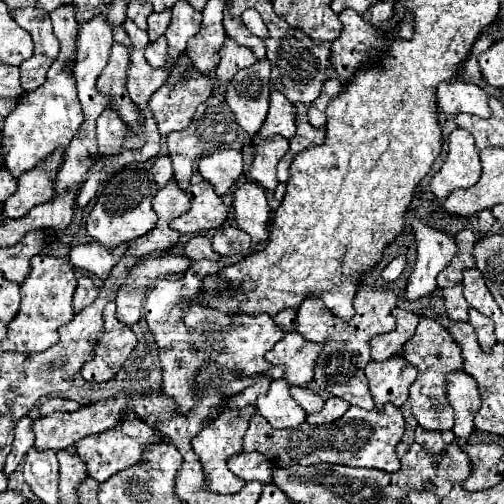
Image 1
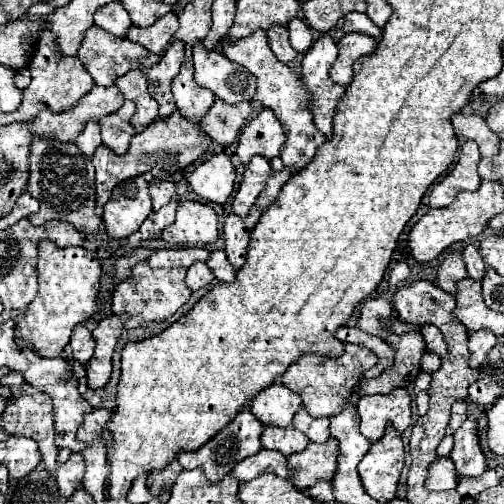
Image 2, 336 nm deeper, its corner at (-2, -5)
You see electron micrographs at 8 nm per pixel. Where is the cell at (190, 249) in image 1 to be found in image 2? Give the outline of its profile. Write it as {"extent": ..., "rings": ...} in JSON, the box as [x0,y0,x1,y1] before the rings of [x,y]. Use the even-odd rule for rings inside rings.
{"extent":[185,262,215,292],"rings":[[[195,262],[187,270],[187,278],[185,278],[185,282],[187,282],[187,286],[189,286],[191,292],[195,292],[195,290],[199,290],[203,286],[209,286],[213,280],[215,280],[215,276],[211,274],[211,270],[207,268],[205,262]]]}

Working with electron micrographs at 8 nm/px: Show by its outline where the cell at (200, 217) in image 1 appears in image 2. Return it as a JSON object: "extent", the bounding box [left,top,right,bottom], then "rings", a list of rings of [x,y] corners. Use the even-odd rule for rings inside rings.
{"extent":[163,200,219,248],"rings":[[[185,200],[177,206],[177,216],[175,222],[171,226],[167,226],[163,230],[163,240],[181,248],[181,246],[195,246],[195,244],[211,244],[219,238],[219,230],[217,230],[217,214],[209,204],[201,204],[201,202],[193,202],[193,200]]]}

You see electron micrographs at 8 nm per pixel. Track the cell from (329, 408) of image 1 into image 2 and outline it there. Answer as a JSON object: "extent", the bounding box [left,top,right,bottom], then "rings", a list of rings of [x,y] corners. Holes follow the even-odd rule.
{"extent":[287,438,339,490],"rings":[[[329,438],[323,444],[311,442],[303,454],[293,454],[291,458],[287,458],[289,470],[295,472],[295,476],[289,482],[297,490],[307,490],[317,480],[333,480],[337,454],[339,442],[335,442],[335,438]]]}

